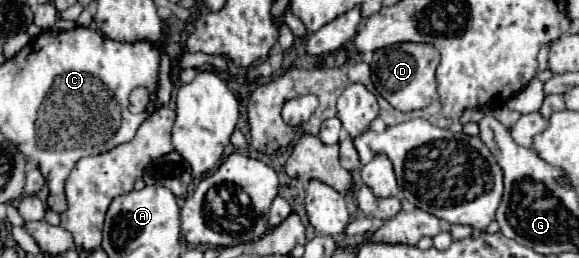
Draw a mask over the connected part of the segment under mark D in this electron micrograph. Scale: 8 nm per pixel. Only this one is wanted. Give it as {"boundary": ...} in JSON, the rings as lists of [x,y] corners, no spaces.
{"boundary":[[[395,44],[377,50],[371,60],[375,90],[397,110],[411,112],[427,108],[437,98],[435,68],[439,64],[439,52],[429,44]]]}

